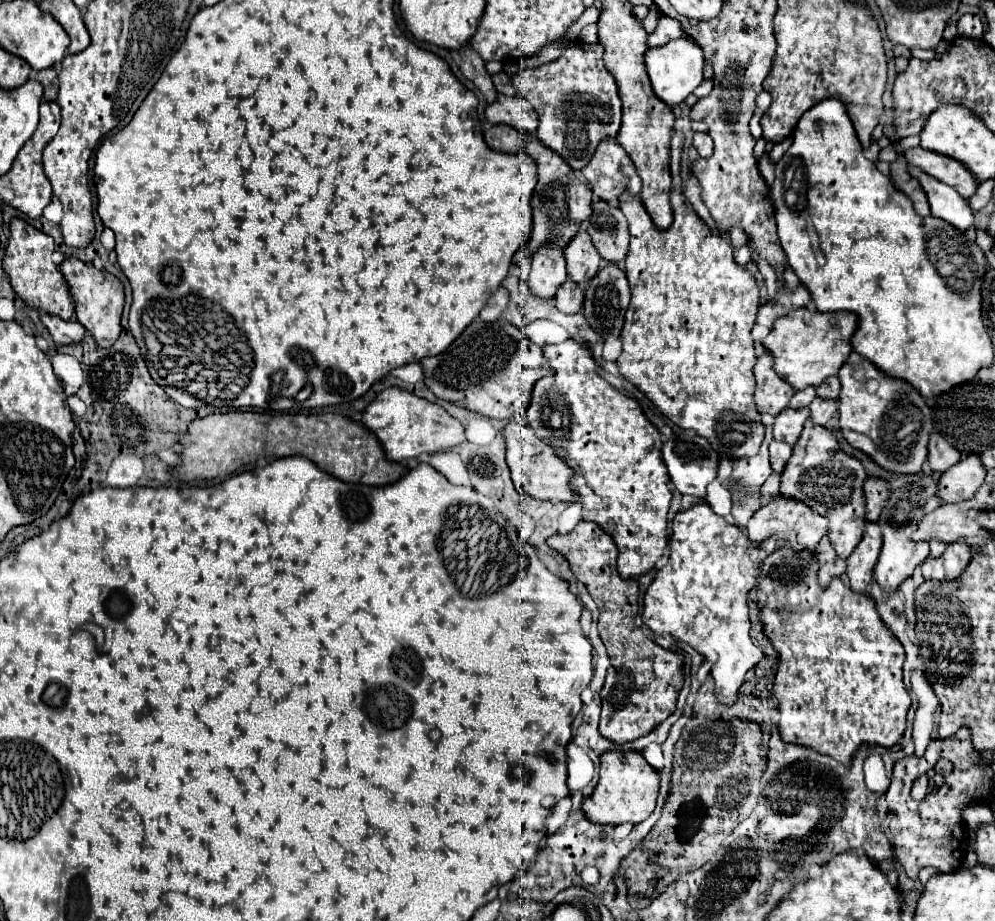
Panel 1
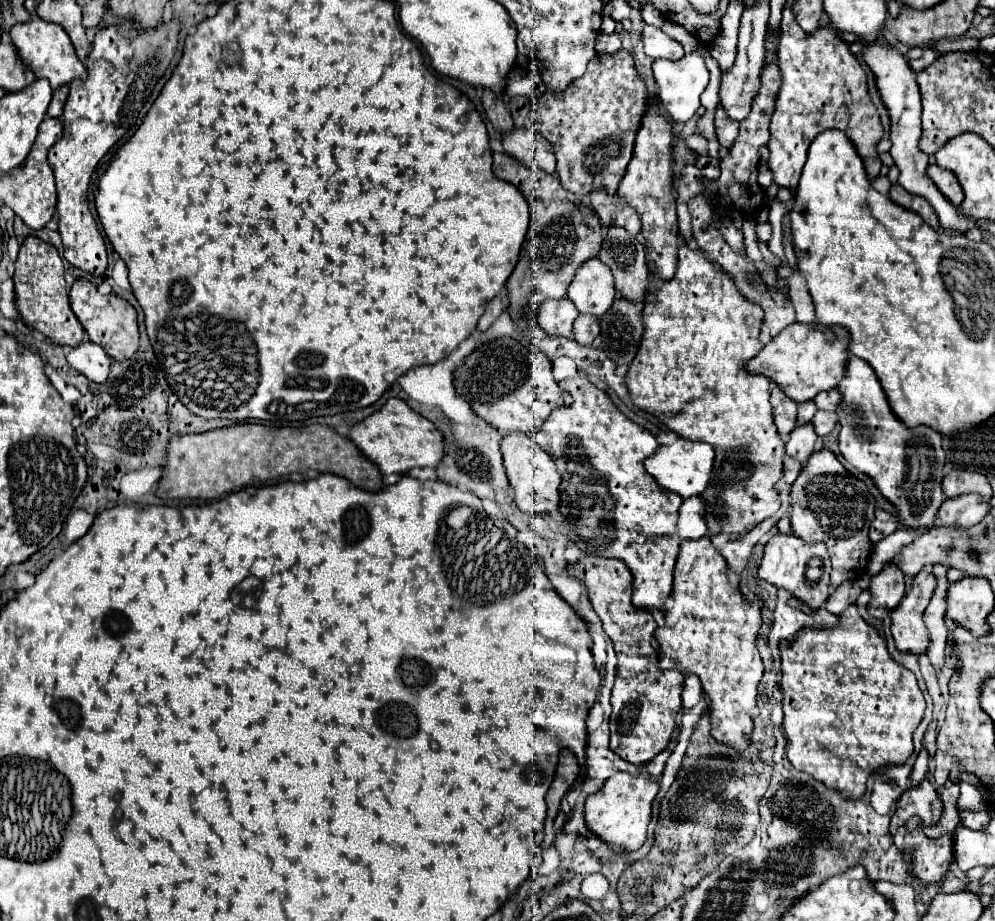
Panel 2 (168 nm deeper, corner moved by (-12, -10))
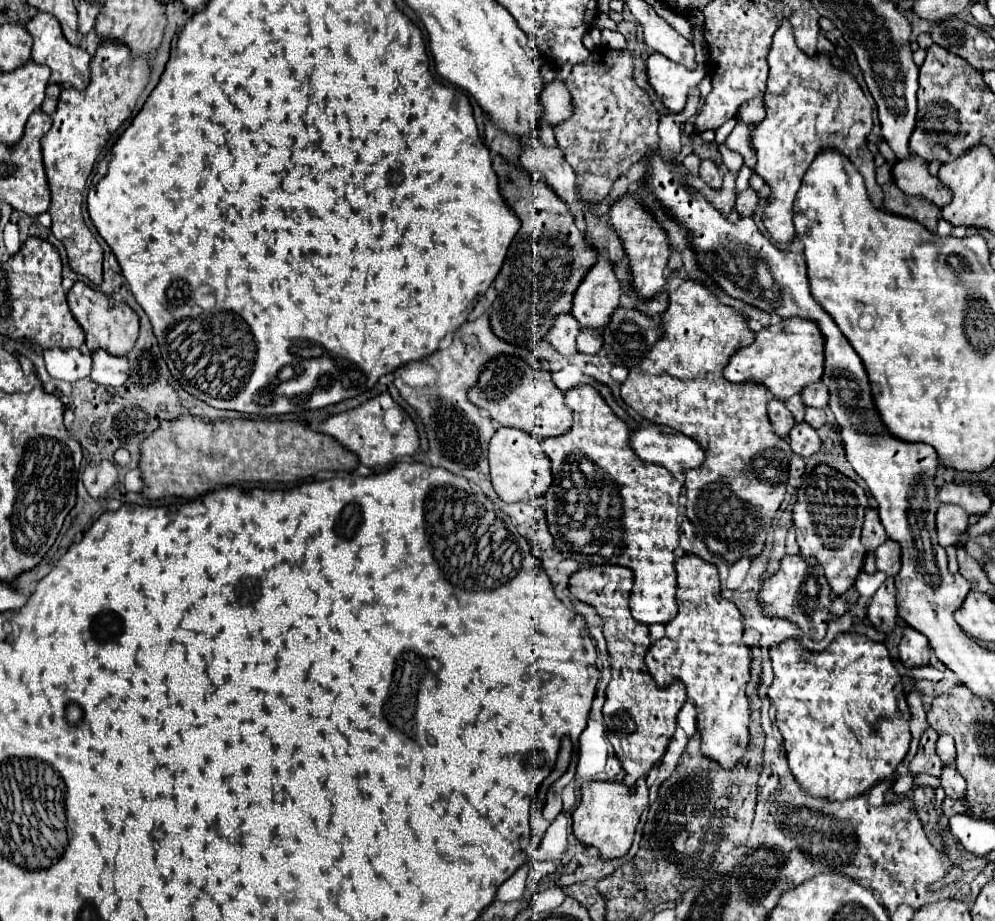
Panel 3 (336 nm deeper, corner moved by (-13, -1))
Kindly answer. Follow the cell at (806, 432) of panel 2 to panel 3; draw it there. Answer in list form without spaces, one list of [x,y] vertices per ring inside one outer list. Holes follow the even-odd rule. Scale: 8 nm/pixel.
[[[801,422],[797,424],[791,432],[789,432],[789,444],[791,444],[791,450],[801,456],[801,458],[809,458],[811,454],[815,454],[821,446],[821,440],[819,440],[819,434],[815,428],[811,428],[807,422]]]

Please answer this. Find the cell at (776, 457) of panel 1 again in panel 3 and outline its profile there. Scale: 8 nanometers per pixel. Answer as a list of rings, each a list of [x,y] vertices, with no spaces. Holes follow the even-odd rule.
[[[793,456],[789,462],[789,476],[791,478],[801,478],[805,474],[805,460],[799,456]]]

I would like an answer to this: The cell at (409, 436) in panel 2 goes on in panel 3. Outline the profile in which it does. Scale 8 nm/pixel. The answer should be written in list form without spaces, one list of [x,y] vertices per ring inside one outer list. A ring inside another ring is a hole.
[[[383,392],[381,396],[375,396],[371,398],[369,402],[361,404],[359,408],[353,408],[353,410],[347,410],[347,412],[341,412],[337,416],[331,416],[323,422],[321,426],[321,432],[337,438],[345,448],[349,448],[351,452],[355,452],[361,460],[361,464],[369,466],[369,468],[375,468],[375,466],[387,466],[399,458],[407,458],[407,456],[413,456],[421,442],[419,442],[419,432],[417,432],[417,426],[411,418],[407,418],[407,424],[403,430],[399,430],[397,434],[389,432],[383,424],[383,414],[385,410],[393,408],[395,402],[391,398],[389,392]]]

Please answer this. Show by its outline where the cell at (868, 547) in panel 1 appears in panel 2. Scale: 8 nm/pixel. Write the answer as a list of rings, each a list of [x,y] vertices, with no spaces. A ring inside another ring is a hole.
[[[892,563],[886,565],[886,569],[880,575],[870,577],[870,589],[872,599],[868,605],[868,613],[874,619],[884,621],[888,615],[888,611],[892,611],[894,607],[898,607],[898,603],[902,601],[904,593],[906,593],[906,585],[904,585],[904,573],[898,571],[898,567],[894,567]]]

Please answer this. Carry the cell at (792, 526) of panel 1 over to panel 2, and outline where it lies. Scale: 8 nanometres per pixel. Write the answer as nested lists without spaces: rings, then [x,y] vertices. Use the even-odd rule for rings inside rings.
[[[778,533],[778,535],[774,535],[772,537],[772,541],[766,545],[766,549],[764,549],[764,559],[762,559],[762,565],[760,565],[760,569],[758,569],[758,577],[762,579],[762,581],[768,581],[768,583],[772,583],[774,587],[778,587],[778,589],[786,589],[792,597],[796,597],[796,599],[800,599],[802,603],[806,603],[812,611],[818,611],[824,603],[826,603],[826,599],[828,599],[828,595],[830,595],[830,555],[828,555],[828,551],[826,551],[826,545],[824,543],[816,543],[816,545],[806,545],[800,537],[796,537],[796,535],[782,535],[782,533]],[[812,557],[818,557],[818,559],[822,559],[822,577],[812,585],[812,583],[808,583],[808,579],[806,579],[806,575],[804,575],[804,571],[806,571],[806,567],[808,567],[808,561],[812,559]]]

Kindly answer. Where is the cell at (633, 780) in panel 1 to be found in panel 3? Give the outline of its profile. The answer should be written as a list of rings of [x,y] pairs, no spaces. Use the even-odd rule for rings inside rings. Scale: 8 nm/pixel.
[[[639,778],[633,786],[623,782],[583,782],[581,802],[573,810],[573,834],[587,846],[595,846],[603,858],[621,858],[633,844],[635,828],[647,808],[647,784]]]

